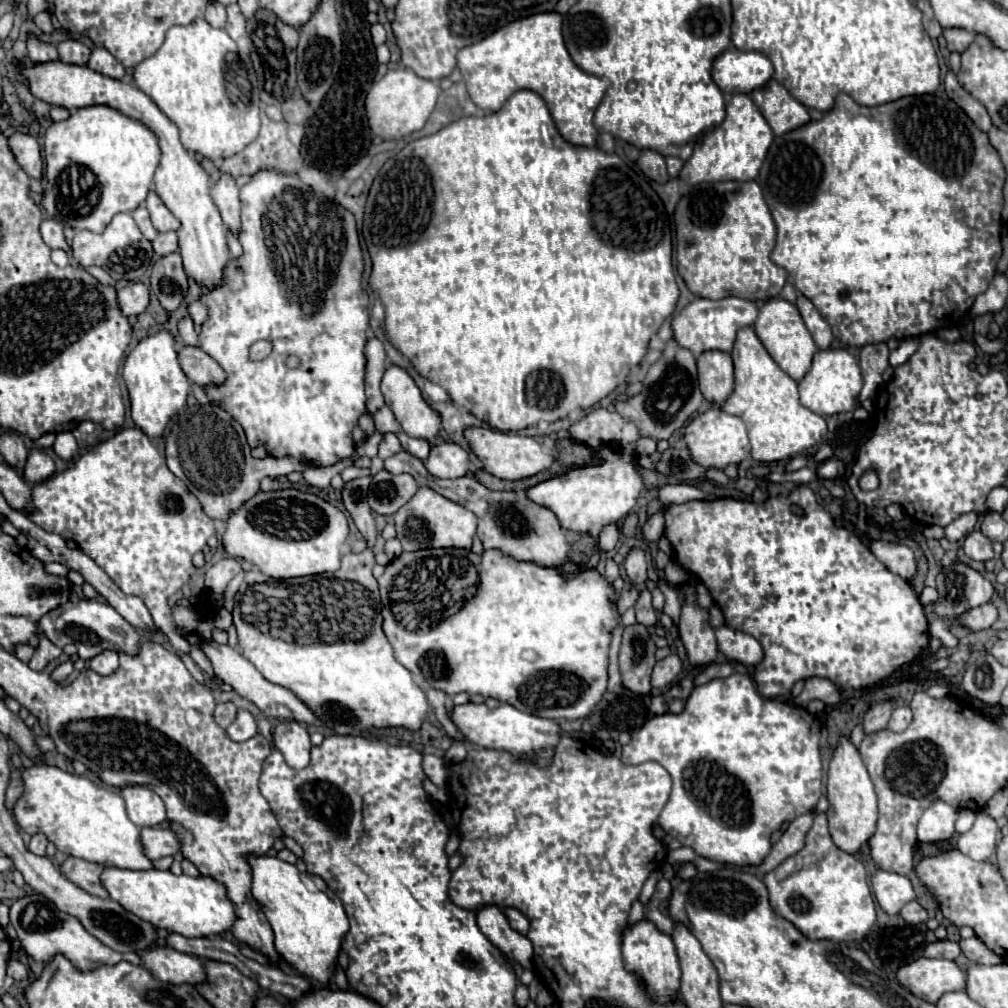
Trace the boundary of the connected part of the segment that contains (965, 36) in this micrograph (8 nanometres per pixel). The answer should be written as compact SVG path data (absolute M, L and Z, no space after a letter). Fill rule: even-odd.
M952 28L952 30L944 30L944 38L948 42L948 50L950 52L964 52L972 40L974 40L974 32L966 32L966 30L958 30L958 28Z

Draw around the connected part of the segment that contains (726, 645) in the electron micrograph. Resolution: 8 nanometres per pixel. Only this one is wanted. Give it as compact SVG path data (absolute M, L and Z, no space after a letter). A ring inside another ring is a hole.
M720 626L720 628L716 628L716 638L718 638L718 648L730 660L736 660L736 662L742 662L748 666L756 666L764 658L760 642L740 630Z

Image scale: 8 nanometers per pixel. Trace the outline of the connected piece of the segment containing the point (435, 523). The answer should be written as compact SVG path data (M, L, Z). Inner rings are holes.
M428 486L418 488L416 496L404 508L394 514L394 524L398 530L398 540L406 552L416 552L422 548L472 548L472 538L476 534L476 516L464 506L440 496Z

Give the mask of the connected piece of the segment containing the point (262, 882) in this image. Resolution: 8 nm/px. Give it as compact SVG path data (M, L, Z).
M252 856L254 872L252 894L262 906L272 930L278 954L292 964L300 974L328 984L334 976L334 964L342 948L342 938L350 930L348 916L340 898L326 886L320 876L314 876L314 892L304 884L300 870L284 860L272 856Z

